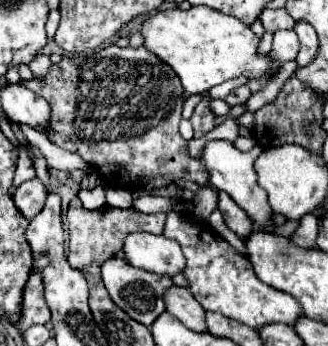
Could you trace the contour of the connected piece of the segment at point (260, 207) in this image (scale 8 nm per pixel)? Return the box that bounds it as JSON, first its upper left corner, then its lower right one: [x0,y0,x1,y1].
[202,141,274,231]

